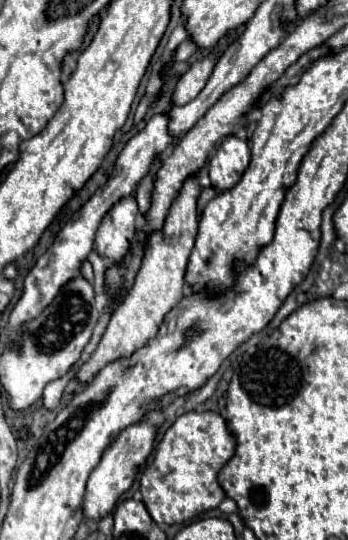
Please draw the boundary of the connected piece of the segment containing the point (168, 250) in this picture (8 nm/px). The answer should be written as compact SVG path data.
M199 173L185 179L179 195L169 207L169 213L165 217L165 223L159 231L149 233L147 247L143 255L141 269L135 277L133 289L125 295L123 303L113 311L111 321L97 345L97 349L91 353L91 357L79 367L75 373L75 379L83 385L103 369L103 365L109 365L111 361L117 361L119 357L131 357L135 349L141 349L147 345L151 337L159 331L159 325L163 323L165 315L185 297L185 269L187 261L197 237L197 197L201 193L199 187Z

